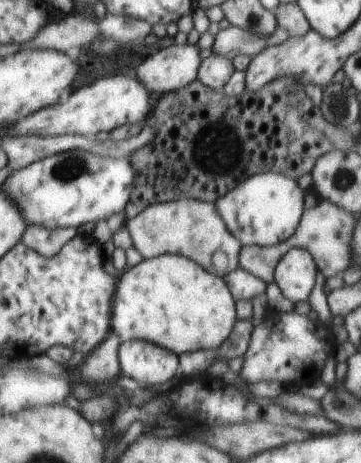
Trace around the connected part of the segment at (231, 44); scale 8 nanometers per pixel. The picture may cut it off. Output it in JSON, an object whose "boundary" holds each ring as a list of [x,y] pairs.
{"boundary":[[[223,24],[213,39],[210,48],[212,55],[220,55],[229,60],[234,59],[236,55],[248,55],[252,58],[266,48],[268,43],[268,37],[227,24]]]}

